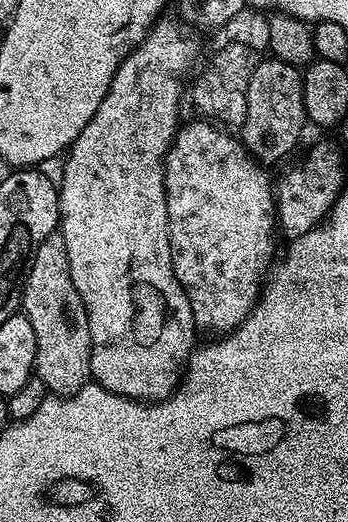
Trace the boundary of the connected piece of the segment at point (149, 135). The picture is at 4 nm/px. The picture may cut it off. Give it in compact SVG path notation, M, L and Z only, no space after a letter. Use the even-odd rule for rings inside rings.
M160 17L156 19L147 36L119 62L119 68L113 77L109 93L105 93L97 113L93 113L93 121L89 121L89 125L85 125L85 129L81 129L81 133L66 152L65 158L62 160L62 162L64 161L63 180L58 180L57 183L61 234L69 257L69 273L73 277L73 285L77 285L77 293L81 293L81 301L85 305L85 313L89 317L92 380L113 393L125 396L126 399L138 399L140 401L158 401L172 395L175 388L179 386L181 372L187 366L187 358L190 357L197 346L197 340L195 340L197 328L193 317L193 309L189 305L189 297L185 293L185 289L177 281L173 261L171 260L169 221L167 220L167 190L163 184L163 161L167 150L171 147L171 142L175 139L176 131L181 126L179 98L182 95L184 98L185 87L182 87L179 82L182 81L183 75L189 74L188 76L190 76L196 70L195 62L199 59L198 37L200 38L200 36L188 24L178 18L175 18L176 20L167 18Z

